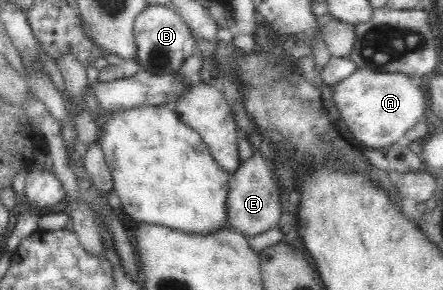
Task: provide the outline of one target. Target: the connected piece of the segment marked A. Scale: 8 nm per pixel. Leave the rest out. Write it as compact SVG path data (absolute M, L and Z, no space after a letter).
M356 69L353 75L343 79L341 83L335 84L333 89L334 101L341 117L352 131L355 139L365 145L366 148L379 149L381 147L381 149L385 149L385 147L395 145L397 141L405 140L407 131L421 122L425 111L427 111L425 93L421 91L419 85L413 85L411 79L403 73L373 73L373 71Z

